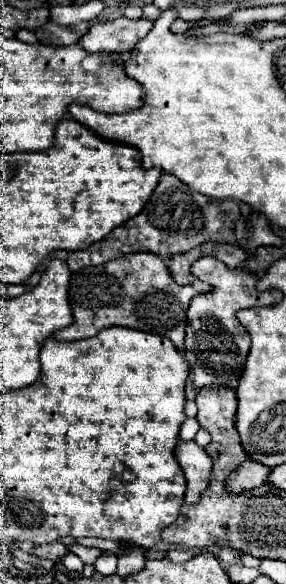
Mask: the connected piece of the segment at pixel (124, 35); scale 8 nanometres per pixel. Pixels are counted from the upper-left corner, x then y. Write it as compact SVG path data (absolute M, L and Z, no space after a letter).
M118 18L112 22L96 22L90 32L80 40L80 46L86 52L130 52L142 40L154 24L146 18L128 20Z

